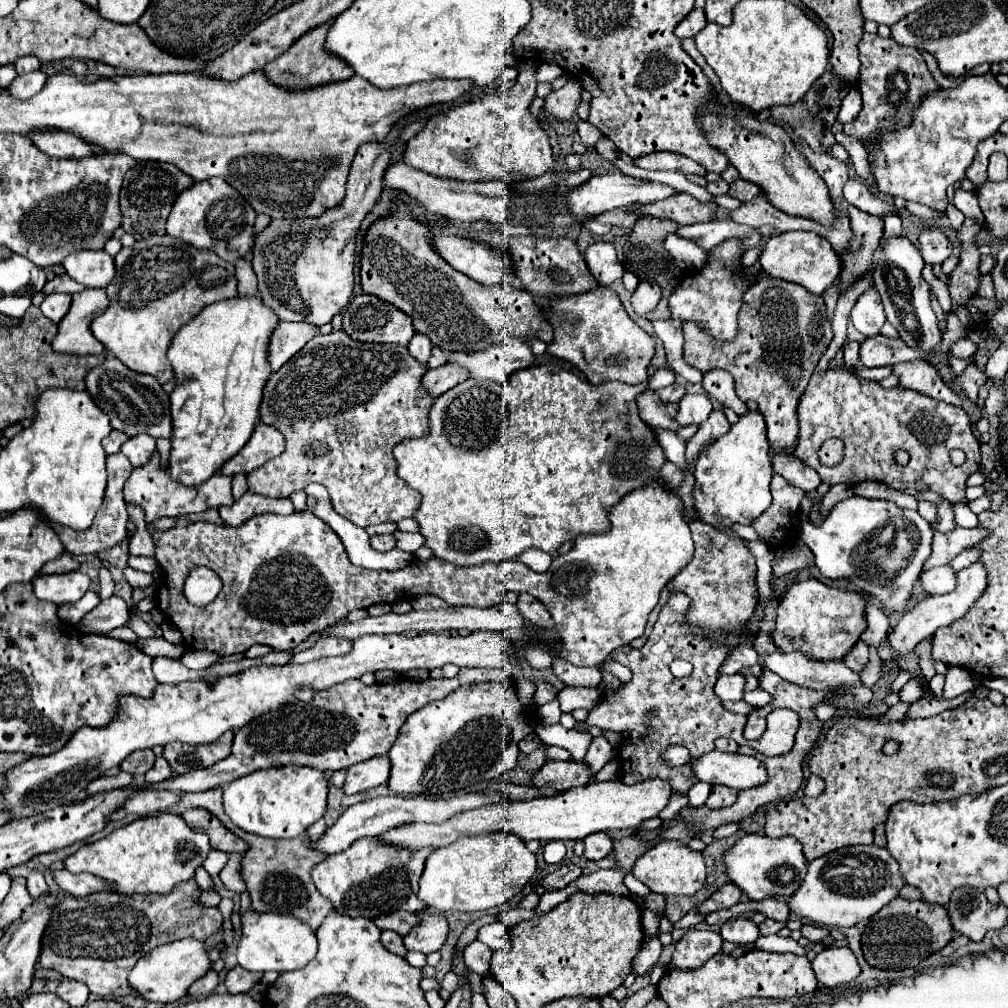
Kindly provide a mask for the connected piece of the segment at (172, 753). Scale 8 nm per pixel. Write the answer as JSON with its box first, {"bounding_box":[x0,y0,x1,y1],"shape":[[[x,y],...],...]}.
{"bounding_box":[163,731,233,775],"shape":[[[225,731],[217,739],[217,743],[201,743],[201,745],[169,743],[163,749],[163,757],[167,759],[171,769],[181,775],[193,769],[211,767],[213,763],[225,759],[231,753],[231,743],[233,743],[233,731]]]}

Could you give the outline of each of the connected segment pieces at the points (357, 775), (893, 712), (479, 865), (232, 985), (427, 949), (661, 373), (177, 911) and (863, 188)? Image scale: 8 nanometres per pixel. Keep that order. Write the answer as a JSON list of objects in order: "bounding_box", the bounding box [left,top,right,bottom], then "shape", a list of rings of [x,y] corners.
[{"bounding_box":[343,755,391,795],"shape":[[[387,755],[373,757],[373,759],[367,759],[363,763],[351,765],[347,769],[347,779],[345,779],[345,785],[343,785],[343,793],[353,795],[353,793],[367,791],[367,789],[373,789],[373,787],[379,787],[379,785],[387,783],[389,769],[391,769],[391,763],[389,763]]]},{"bounding_box":[871,703,909,723],"shape":[[[897,703],[897,705],[889,707],[887,713],[883,713],[883,715],[873,715],[871,719],[879,721],[879,723],[893,723],[893,721],[897,721],[897,719],[903,719],[903,715],[905,715],[907,709],[909,709],[907,703]]]},{"bounding_box":[419,833,535,913],"shape":[[[487,833],[463,837],[455,843],[435,849],[419,879],[419,899],[443,913],[447,911],[481,911],[513,899],[535,875],[535,855],[513,833]]]},{"bounding_box":[225,967,261,993],"shape":[[[233,967],[227,977],[225,977],[225,985],[229,989],[229,993],[247,993],[255,987],[255,983],[259,983],[261,973],[251,973],[243,967]]]},{"bounding_box":[405,913,447,953],"shape":[[[419,913],[421,923],[419,927],[415,927],[405,939],[405,947],[413,949],[413,951],[421,951],[421,953],[433,953],[439,951],[441,945],[447,939],[447,921],[443,915],[429,915],[429,913]]]},{"bounding_box":[647,369,675,391],"shape":[[[657,369],[649,375],[649,381],[647,381],[647,391],[657,391],[661,387],[667,387],[675,383],[675,373],[671,369]]]},{"bounding_box":[39,881,223,997],"shape":[[[183,881],[169,895],[121,895],[121,893],[95,893],[87,895],[87,899],[65,897],[61,899],[51,913],[51,919],[43,931],[39,967],[57,969],[63,977],[83,981],[91,993],[97,997],[121,997],[121,995],[137,995],[129,983],[127,975],[137,963],[139,957],[147,955],[157,945],[165,945],[177,941],[181,937],[193,937],[199,941],[215,935],[223,925],[223,915],[219,909],[205,909],[197,903],[199,887],[197,883]]]},{"bounding_box":[843,179,899,219],"shape":[[[849,179],[847,183],[845,183],[845,187],[843,187],[843,197],[851,203],[851,205],[855,205],[855,207],[859,207],[861,211],[865,211],[865,213],[869,213],[869,215],[875,215],[875,217],[881,217],[883,219],[883,215],[887,215],[887,213],[899,213],[893,205],[889,205],[889,203],[885,203],[881,197],[877,197],[865,183],[861,183],[861,181],[857,181],[857,179]]]}]

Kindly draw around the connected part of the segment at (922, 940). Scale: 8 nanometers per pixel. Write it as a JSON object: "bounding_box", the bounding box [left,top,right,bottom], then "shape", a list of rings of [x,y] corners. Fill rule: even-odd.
{"bounding_box":[861,897,953,971],"shape":[[[897,897],[869,919],[861,935],[861,949],[865,961],[871,967],[901,971],[917,967],[925,957],[943,949],[951,941],[951,937],[953,937],[953,927],[947,911],[941,905],[925,901],[907,901]]]}

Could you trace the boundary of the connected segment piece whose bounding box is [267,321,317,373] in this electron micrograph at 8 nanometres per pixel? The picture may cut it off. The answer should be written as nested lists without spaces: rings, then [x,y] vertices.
[[[279,321],[275,331],[269,339],[269,351],[267,361],[271,365],[271,371],[279,371],[283,363],[287,363],[301,347],[317,335],[317,327],[311,323],[287,323]]]

